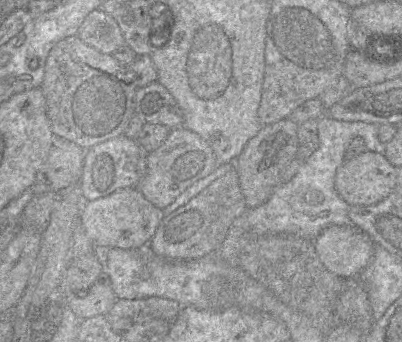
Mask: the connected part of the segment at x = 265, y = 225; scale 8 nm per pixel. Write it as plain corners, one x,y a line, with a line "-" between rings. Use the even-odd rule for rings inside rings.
327,114
317,120
318,148
303,162
299,171
285,184
280,184
262,205
246,210
246,221
256,234
291,234
314,241
328,226
353,225
348,217
350,205
335,188
337,169
343,164
344,155
351,140
363,138
366,150
384,155
386,144
378,138
380,124
347,122
331,118
-
312,191
314,201
307,203
305,193

